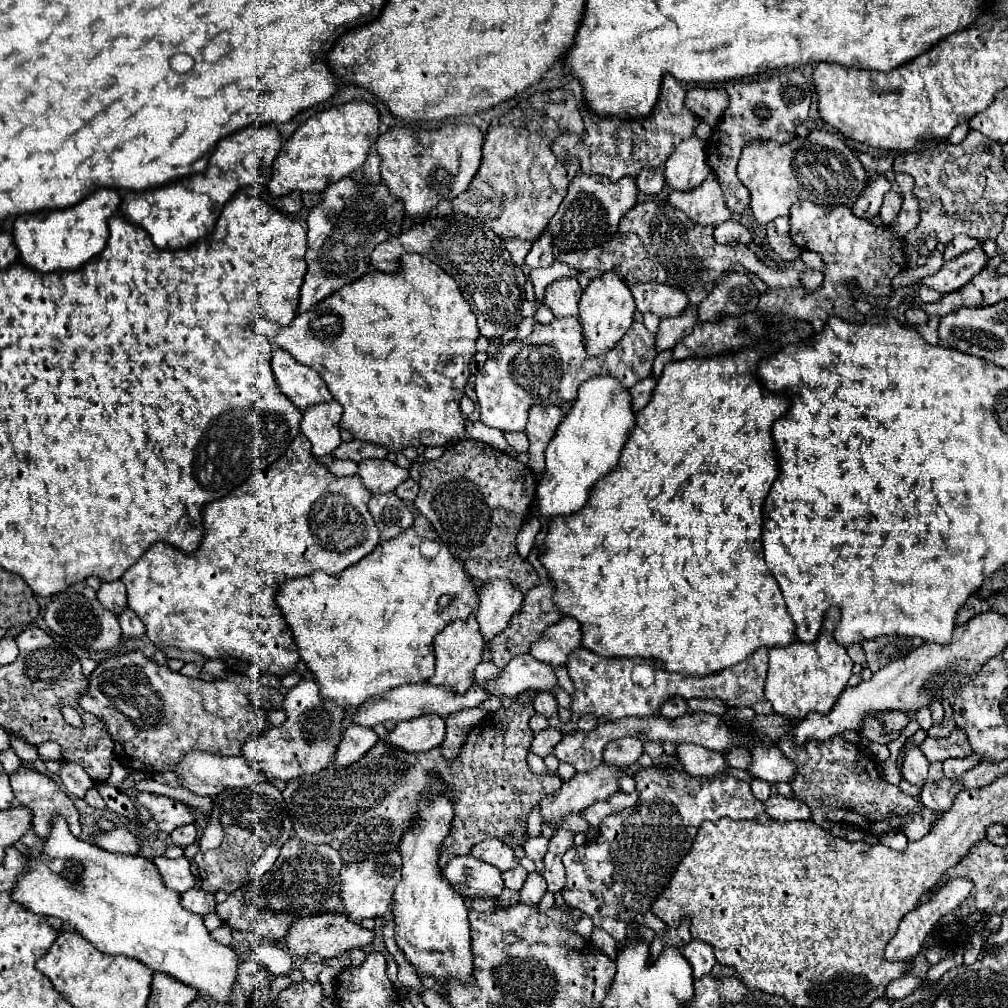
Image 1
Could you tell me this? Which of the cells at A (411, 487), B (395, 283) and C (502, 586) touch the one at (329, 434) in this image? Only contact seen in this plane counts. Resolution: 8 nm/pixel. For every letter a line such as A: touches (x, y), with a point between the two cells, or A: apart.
A: apart
B: touches (342, 412)
C: apart

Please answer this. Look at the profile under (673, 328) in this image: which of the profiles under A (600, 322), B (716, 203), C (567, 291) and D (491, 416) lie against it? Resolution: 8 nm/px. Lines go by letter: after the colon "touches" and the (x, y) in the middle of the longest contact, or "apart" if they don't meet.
A: apart
B: apart
C: apart
D: touches (655, 344)

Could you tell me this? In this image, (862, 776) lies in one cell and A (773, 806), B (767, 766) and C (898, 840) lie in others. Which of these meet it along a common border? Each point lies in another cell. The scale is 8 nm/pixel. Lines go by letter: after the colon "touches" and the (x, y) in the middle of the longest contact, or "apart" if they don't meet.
A: touches (805, 804)
B: touches (787, 759)
C: touches (899, 830)

